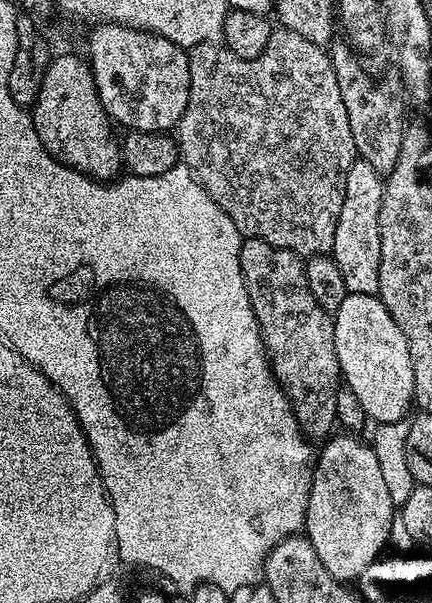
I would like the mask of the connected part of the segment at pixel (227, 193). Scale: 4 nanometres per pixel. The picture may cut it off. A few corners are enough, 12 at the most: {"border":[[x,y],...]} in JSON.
{"border":[[192,46],[181,164],[236,223],[329,254],[348,107],[323,46]]}

